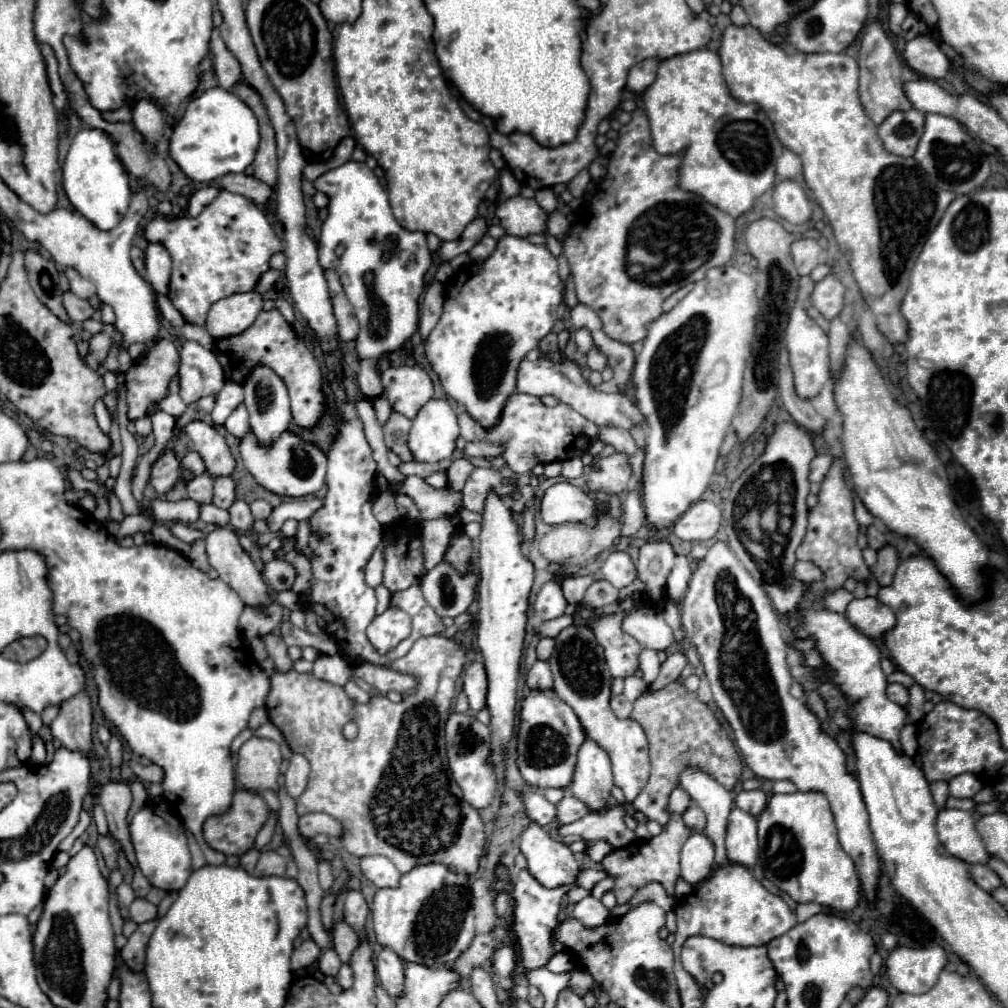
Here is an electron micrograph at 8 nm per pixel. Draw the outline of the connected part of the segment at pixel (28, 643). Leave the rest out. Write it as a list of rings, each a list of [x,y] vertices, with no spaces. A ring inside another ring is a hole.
[[[33,637],[33,639],[21,639],[15,641],[11,645],[7,645],[3,649],[3,657],[5,659],[13,659],[13,661],[29,661],[31,657],[41,655],[47,649],[47,641],[43,637]]]

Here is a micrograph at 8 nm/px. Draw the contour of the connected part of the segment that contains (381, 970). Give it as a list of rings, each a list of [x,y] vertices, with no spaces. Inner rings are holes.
[[[383,947],[379,951],[379,955],[375,957],[375,971],[377,971],[377,979],[385,987],[385,991],[391,997],[397,997],[403,987],[403,961],[399,959],[399,955],[395,951]]]

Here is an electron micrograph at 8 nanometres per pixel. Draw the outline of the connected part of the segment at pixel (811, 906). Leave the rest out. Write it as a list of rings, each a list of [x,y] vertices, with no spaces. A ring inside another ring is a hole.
[[[799,903],[795,911],[797,911],[797,919],[799,921],[807,921],[811,915],[815,915],[815,913],[821,911],[821,905],[815,905],[815,903]]]

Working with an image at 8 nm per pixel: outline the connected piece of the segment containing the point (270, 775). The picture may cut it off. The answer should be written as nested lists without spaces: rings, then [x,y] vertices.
[[[251,737],[239,749],[239,783],[255,793],[277,789],[277,777],[281,773],[281,751],[271,739]]]

